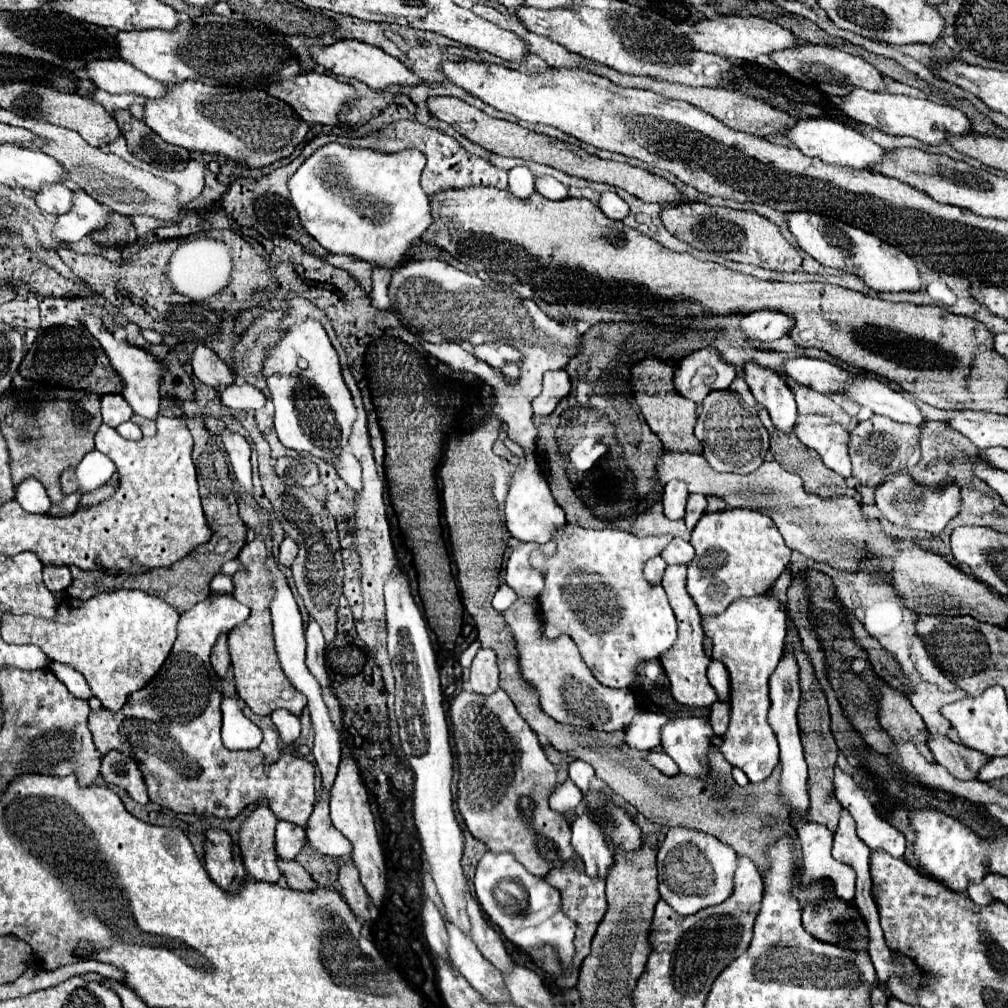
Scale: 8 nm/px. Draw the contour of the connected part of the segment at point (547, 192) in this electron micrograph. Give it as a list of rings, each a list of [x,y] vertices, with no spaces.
[[[541,176],[541,178],[537,178],[535,188],[537,188],[537,192],[539,192],[541,196],[545,196],[545,198],[549,198],[549,200],[565,200],[565,198],[571,196],[569,190],[567,190],[567,186],[563,186],[559,180],[555,180],[555,178],[551,178],[551,176]]]

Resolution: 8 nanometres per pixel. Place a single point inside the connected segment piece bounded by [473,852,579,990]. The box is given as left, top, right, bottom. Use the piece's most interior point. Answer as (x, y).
(525, 907)

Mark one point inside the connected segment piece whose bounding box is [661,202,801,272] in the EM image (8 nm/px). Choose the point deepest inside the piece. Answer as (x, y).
(746, 237)

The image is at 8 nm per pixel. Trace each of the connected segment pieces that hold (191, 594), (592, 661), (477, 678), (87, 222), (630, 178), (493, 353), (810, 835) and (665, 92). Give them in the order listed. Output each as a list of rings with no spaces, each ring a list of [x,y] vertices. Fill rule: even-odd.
[[[191,418],[187,420],[187,426],[191,430],[191,436],[195,440],[193,446],[193,462],[197,466],[197,478],[199,478],[199,492],[203,500],[203,512],[207,518],[207,524],[211,528],[211,540],[201,544],[199,550],[193,550],[179,562],[167,566],[167,568],[151,568],[141,574],[129,574],[129,572],[119,572],[119,574],[109,574],[103,570],[81,570],[77,566],[69,566],[73,574],[73,582],[67,588],[69,596],[77,598],[89,598],[97,590],[105,588],[137,588],[143,592],[149,592],[151,596],[157,596],[165,600],[169,606],[173,606],[177,612],[185,612],[187,608],[195,606],[197,602],[205,600],[209,596],[209,582],[217,574],[223,562],[237,558],[245,544],[245,524],[237,514],[237,502],[235,494],[231,490],[231,478],[227,470],[227,456],[219,452],[219,448],[213,444],[211,434],[205,430],[201,418]]]
[[[565,522],[551,534],[551,542],[555,542],[557,546],[553,556],[545,556],[541,550],[533,550],[531,554],[531,566],[545,576],[545,586],[537,596],[545,620],[545,634],[549,638],[555,638],[559,634],[571,636],[581,652],[583,662],[589,666],[593,676],[603,686],[609,688],[631,686],[637,678],[637,666],[643,664],[645,660],[659,658],[677,640],[675,616],[663,586],[651,586],[643,576],[645,560],[659,556],[665,544],[669,544],[669,540],[671,540],[669,536],[637,538],[631,532],[609,528],[587,530],[581,528],[579,524]]]
[[[479,650],[471,664],[469,688],[479,694],[493,694],[499,688],[499,670],[493,650]]]
[[[73,190],[73,202],[75,208],[69,214],[59,216],[53,226],[53,238],[59,244],[77,242],[95,230],[107,228],[109,214],[111,214],[107,206],[93,200],[83,190]]]
[[[429,98],[429,112],[451,124],[461,136],[469,138],[475,144],[483,144],[485,150],[501,154],[501,156],[513,156],[513,158],[523,158],[523,160],[531,160],[531,162],[539,162],[545,166],[553,166],[569,176],[577,176],[577,178],[585,178],[591,182],[605,182],[609,186],[617,186],[627,190],[629,194],[645,200],[645,202],[677,202],[679,200],[679,192],[661,176],[655,176],[647,170],[635,168],[631,164],[621,164],[621,162],[611,162],[611,160],[603,160],[597,158],[593,154],[587,154],[583,148],[569,144],[569,142],[561,142],[557,138],[549,138],[543,134],[537,134],[533,130],[527,130],[515,122],[509,120],[499,120],[499,118],[491,118],[485,112],[469,106],[467,102],[459,100],[459,98]]]
[[[495,342],[495,344],[481,344],[481,346],[475,346],[475,352],[473,352],[479,360],[487,362],[489,366],[493,368],[503,368],[505,364],[519,364],[523,360],[523,354],[509,346],[509,344],[503,344],[503,342]]]
[[[815,822],[797,824],[797,834],[803,850],[803,884],[807,886],[821,878],[833,878],[839,884],[839,896],[851,902],[855,896],[855,872],[833,860],[833,834],[823,824]]]
[[[601,66],[601,76],[609,78],[611,82],[615,82],[617,86],[625,86],[625,88],[641,88],[641,90],[651,90],[657,92],[665,98],[675,98],[675,100],[685,100],[697,108],[703,108],[705,112],[709,112],[711,116],[715,116],[717,120],[723,120],[725,126],[733,128],[733,130],[743,130],[755,136],[769,136],[769,134],[777,134],[777,132],[785,132],[785,128],[791,128],[791,124],[797,124],[797,118],[793,118],[791,114],[773,108],[761,100],[755,100],[739,90],[725,90],[725,88],[693,88],[693,86],[685,86],[685,84],[673,84],[673,82],[661,82],[661,80],[651,80],[651,78],[641,78],[641,76],[625,76],[619,74],[613,68]]]

